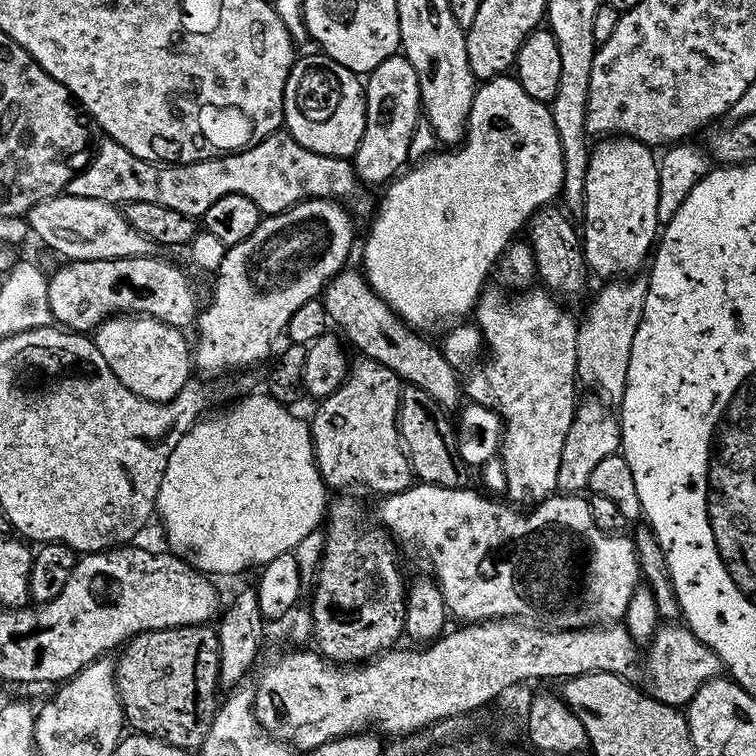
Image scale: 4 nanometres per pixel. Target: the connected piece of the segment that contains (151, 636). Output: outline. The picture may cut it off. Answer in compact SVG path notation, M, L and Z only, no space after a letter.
M191 624L177 629L141 632L123 645L120 654L120 660L115 661L116 689L127 727L188 751L199 749L218 707L220 642L216 637L216 628L208 624Z

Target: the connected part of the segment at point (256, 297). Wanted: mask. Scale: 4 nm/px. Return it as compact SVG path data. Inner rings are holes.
M301 200L277 216L265 215L248 238L229 247L214 272L216 289L212 292L212 301L208 309L205 312L203 309L198 316L200 337L196 344L194 340L195 367L199 371L201 368L204 372L228 374L233 370L251 369L256 366L252 364L259 360L267 361L273 351L272 343L287 329L290 314L294 314L302 302L317 299L329 280L345 269L347 264L344 263L352 252L351 219L353 217L343 203L335 200Z

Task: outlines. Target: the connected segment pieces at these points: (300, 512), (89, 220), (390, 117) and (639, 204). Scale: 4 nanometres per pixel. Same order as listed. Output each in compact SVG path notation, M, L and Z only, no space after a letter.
M267 394L242 396L232 405L234 405L233 408L225 416L209 415L207 418L197 420L195 426L184 435L182 442L178 442L178 446L174 446L174 450L170 454L170 462L166 462L166 470L162 478L160 492L156 496L156 512L158 516L164 519L164 528L168 531L169 546L167 545L167 547L175 555L187 560L197 572L205 574L221 572L224 576L230 575L231 572L244 572L247 568L254 567L253 569L255 569L257 566L263 566L270 563L274 558L278 558L278 554L296 550L296 547L319 524L321 527L322 521L326 516L326 505L330 500L330 496L327 496L329 493L326 491L326 485L316 465L316 455L312 449L312 433L305 421L303 424L294 413L287 412L284 409L287 407L281 401L273 400Z
M61 194L38 202L28 211L28 226L33 237L37 236L48 248L53 248L65 261L113 260L127 256L153 255L154 245L134 226L126 222L123 211L115 204L94 198L78 198Z
M402 54L383 60L373 72L367 73L364 101L366 130L364 140L354 157L356 174L363 183L365 180L368 184L383 185L409 163L410 134L414 134L422 116L420 87L414 74L414 66L410 66L410 62Z
M609 136L601 139L600 144L591 149L588 157L588 169L586 170L586 186L584 187L584 207L582 215L584 215L584 228L582 224L582 239L584 242L584 261L587 262L589 269L593 273L601 272L604 278L624 278L629 274L639 273L640 267L645 267L646 261L649 259L650 253L653 251L654 245L658 240L658 229L661 227L662 221L658 218L658 156L649 145L638 142L629 136Z

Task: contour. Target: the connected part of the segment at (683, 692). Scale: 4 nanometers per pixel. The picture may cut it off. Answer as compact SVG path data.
M661 623L647 648L648 672L652 675L653 686L656 687L654 695L672 708L683 709L706 682L721 675L722 665L718 654L714 654L714 650L706 642L699 640L683 623Z

